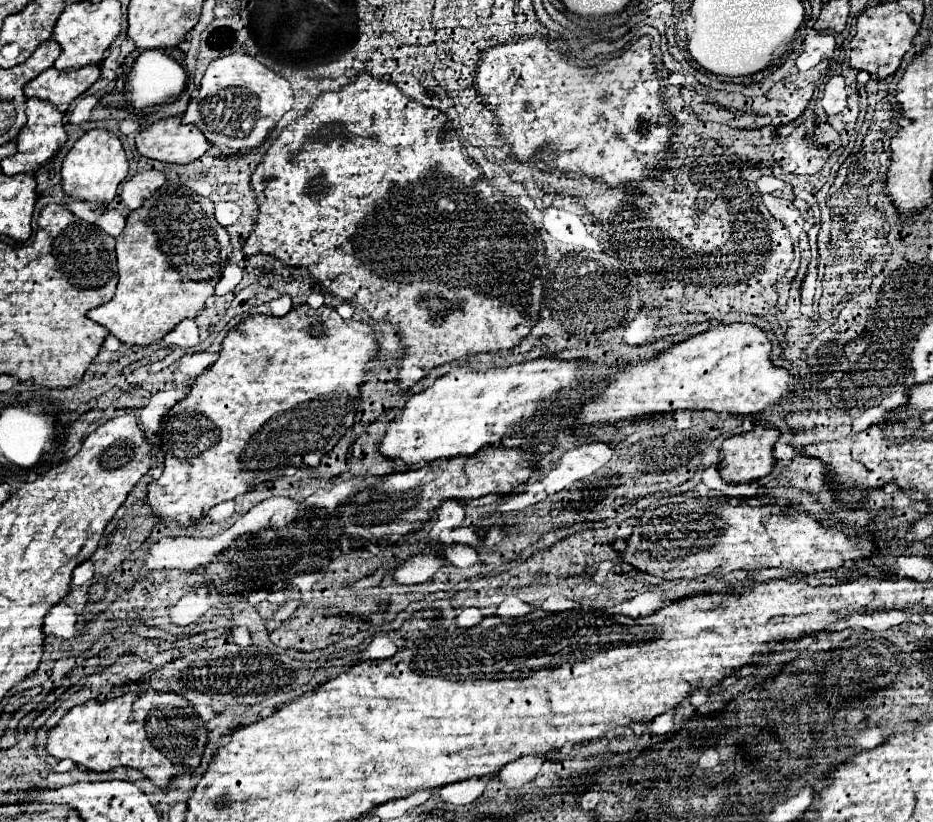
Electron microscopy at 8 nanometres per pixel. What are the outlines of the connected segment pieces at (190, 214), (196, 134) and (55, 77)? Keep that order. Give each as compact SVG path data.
M165 183L161 189L157 189L153 193L151 199L147 199L139 209L131 211L127 215L127 225L123 229L123 233L117 237L117 271L119 271L119 283L117 283L117 291L115 291L115 297L107 303L103 303L101 307L95 307L91 311L87 311L87 317L93 319L95 323L103 325L111 335L115 335L121 343L125 345L151 345L151 343L157 343L159 339L163 339L177 323L181 323L183 319L187 317L197 317L199 311L203 309L205 301L213 295L215 291L215 285L217 281L221 279L221 273L225 269L225 261L223 261L223 245L225 245L225 231L219 223L215 223L215 215L211 215L213 207L211 207L211 201L205 201L205 199L195 199L195 193L183 185L183 183Z
M179 117L153 123L135 137L135 145L143 157L179 165L199 159L209 149L203 133L193 125L183 125Z
M85 65L81 69L67 69L67 71L57 71L49 67L31 83L27 83L23 91L25 97L39 97L53 105L63 105L71 103L75 97L87 91L97 79L99 79L97 65Z

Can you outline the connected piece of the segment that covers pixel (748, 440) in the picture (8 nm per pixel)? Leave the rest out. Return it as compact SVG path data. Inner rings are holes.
M755 423L755 427L749 433L741 433L741 435L733 435L729 439L723 441L721 445L721 465L719 465L719 473L727 483L747 483L747 481L757 481L765 475L769 475L775 467L775 457L773 457L773 445L779 441L781 433L775 427L763 427L759 423Z

